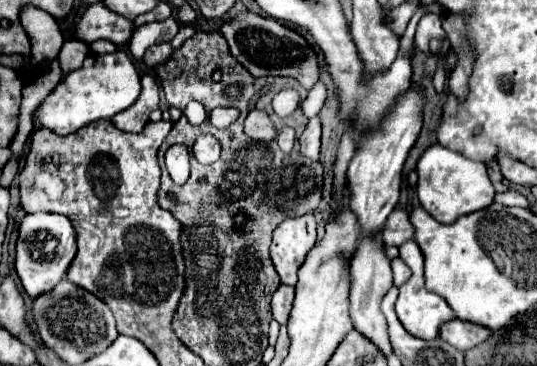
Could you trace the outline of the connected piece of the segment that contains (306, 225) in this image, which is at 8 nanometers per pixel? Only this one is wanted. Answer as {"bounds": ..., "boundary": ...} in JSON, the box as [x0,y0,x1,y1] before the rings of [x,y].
{"bounds":[270,215,316,285],"boundary":[[[314,215],[284,219],[276,231],[270,247],[272,263],[284,285],[296,285],[296,271],[304,263],[308,251],[316,243]]]}

